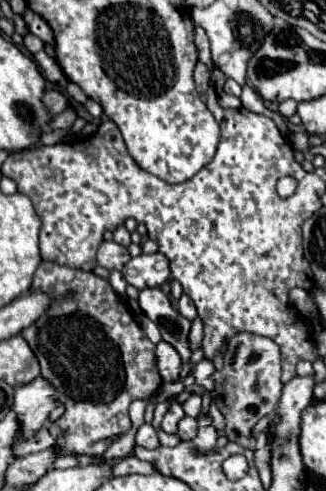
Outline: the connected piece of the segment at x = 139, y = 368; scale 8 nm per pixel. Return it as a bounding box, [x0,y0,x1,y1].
[23,261,163,455]

